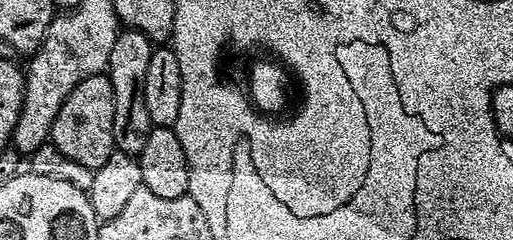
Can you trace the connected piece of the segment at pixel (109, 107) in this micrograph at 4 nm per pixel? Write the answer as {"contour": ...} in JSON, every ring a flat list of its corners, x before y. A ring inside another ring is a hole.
{"contour":[[109,75,89,76,64,98,64,106,60,106,60,114,56,114,56,122,52,122,49,143,60,150,72,162,80,162,80,166,98,169,108,161,116,150,114,147,114,115,116,114,116,98,112,94,112,82]]}

